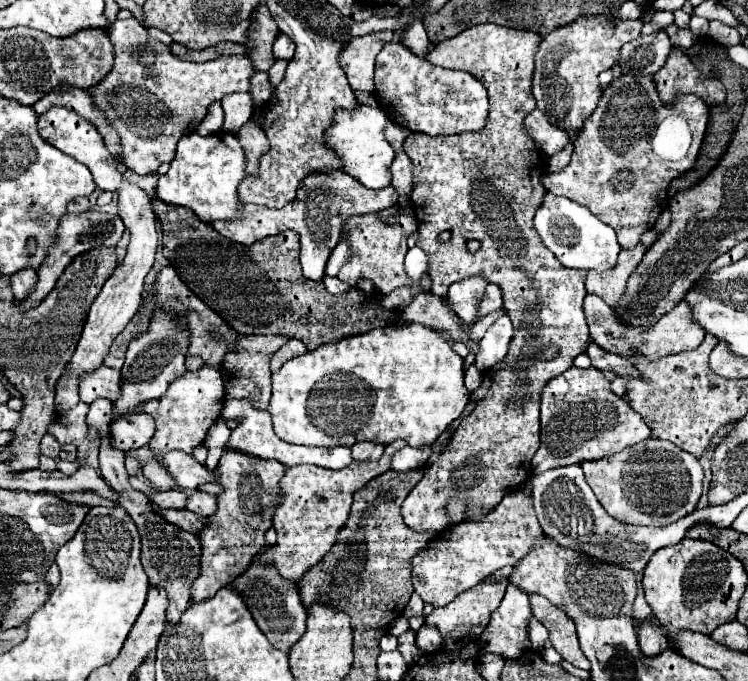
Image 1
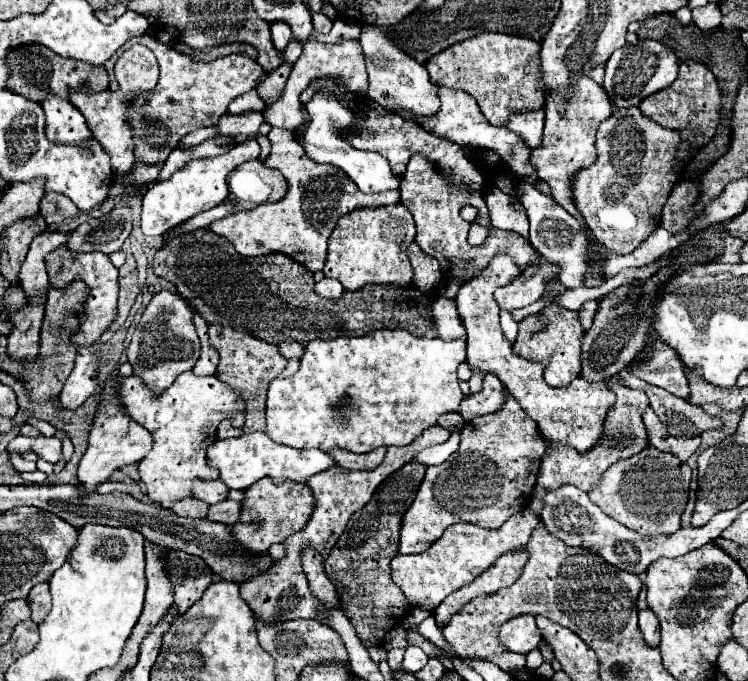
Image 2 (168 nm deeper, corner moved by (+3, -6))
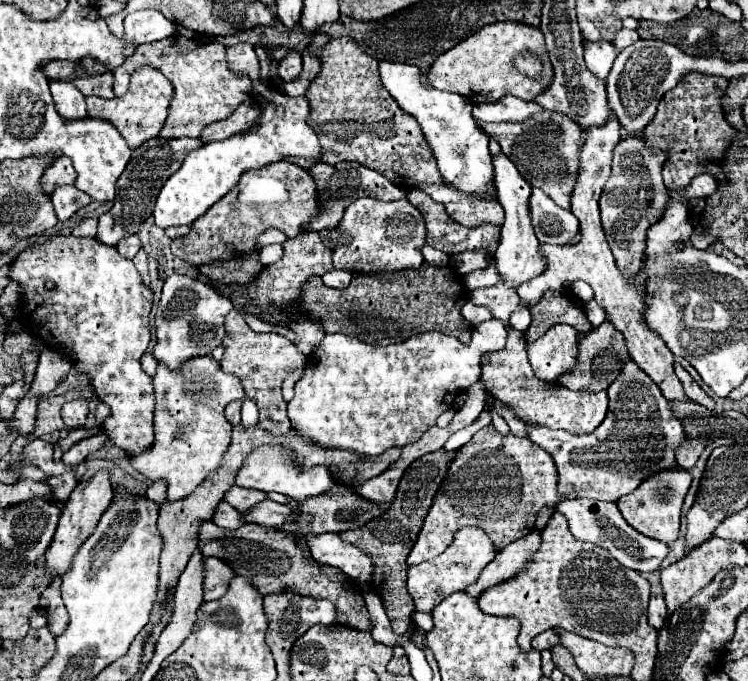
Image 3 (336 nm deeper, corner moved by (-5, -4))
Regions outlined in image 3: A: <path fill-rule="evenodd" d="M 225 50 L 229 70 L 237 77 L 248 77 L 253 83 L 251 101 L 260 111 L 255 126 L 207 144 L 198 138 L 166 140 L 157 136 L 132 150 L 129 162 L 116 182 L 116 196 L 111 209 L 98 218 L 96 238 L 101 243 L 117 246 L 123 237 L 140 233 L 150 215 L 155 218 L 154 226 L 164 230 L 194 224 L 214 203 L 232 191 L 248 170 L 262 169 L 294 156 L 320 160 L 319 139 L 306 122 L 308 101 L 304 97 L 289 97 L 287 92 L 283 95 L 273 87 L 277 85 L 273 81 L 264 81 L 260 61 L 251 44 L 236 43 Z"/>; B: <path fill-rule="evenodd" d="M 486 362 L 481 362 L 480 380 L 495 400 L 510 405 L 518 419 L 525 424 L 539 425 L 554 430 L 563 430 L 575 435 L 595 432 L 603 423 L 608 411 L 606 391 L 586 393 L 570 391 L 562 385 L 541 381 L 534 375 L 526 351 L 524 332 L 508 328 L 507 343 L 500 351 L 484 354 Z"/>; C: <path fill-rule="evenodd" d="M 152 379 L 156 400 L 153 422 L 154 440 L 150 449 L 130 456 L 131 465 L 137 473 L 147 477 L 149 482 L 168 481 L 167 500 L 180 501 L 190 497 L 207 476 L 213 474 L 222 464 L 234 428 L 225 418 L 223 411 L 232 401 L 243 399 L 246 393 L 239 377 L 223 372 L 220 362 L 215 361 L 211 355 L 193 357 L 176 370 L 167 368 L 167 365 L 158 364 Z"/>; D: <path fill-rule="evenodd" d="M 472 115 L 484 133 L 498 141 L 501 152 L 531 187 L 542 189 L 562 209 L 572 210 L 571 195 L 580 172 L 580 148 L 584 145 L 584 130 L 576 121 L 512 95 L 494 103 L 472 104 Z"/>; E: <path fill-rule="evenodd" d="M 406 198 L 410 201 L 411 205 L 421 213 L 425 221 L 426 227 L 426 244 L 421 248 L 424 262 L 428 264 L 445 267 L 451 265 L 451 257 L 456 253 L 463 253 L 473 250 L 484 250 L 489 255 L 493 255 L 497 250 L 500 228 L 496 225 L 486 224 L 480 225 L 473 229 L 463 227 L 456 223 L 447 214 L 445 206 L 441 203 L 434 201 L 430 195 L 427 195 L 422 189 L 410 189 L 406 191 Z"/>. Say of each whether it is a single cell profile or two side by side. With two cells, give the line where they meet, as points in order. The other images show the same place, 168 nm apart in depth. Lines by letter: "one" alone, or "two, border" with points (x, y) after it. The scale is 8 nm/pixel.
A: two, border (203, 144), (191, 150), (184, 157), (178, 168), (164, 182), (156, 196), (152, 214)
B: one
C: one
D: two, border (544, 111), (535, 112), (523, 120), (478, 122)
E: two, border (425, 244), (430, 244), (451, 256)

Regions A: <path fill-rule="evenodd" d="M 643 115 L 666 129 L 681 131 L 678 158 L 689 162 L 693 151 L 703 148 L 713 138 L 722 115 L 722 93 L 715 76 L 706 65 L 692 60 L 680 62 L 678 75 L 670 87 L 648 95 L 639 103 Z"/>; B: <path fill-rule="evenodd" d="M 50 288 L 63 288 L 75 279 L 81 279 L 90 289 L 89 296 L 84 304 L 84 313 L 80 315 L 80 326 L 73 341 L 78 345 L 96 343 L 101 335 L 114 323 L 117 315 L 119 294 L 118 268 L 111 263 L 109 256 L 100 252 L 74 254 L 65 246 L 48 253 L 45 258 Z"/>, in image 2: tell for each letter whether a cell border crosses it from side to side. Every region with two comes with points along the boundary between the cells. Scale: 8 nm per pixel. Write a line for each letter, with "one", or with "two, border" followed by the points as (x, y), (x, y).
A: one
B: one

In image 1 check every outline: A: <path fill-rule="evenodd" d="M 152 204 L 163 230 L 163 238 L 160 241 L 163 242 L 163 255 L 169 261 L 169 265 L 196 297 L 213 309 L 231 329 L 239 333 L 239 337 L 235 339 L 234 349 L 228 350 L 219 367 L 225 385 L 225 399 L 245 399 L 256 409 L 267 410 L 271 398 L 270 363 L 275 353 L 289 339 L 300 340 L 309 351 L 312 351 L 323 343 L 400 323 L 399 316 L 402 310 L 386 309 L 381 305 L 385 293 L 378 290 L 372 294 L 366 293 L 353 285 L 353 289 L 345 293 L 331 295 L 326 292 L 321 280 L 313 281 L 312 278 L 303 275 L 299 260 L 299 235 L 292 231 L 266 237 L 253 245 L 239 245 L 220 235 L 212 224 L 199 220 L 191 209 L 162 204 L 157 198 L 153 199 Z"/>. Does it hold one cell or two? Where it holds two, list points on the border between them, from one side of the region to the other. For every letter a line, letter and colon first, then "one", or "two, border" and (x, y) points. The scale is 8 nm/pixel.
A: two, border (239, 335), (281, 334), (289, 338)

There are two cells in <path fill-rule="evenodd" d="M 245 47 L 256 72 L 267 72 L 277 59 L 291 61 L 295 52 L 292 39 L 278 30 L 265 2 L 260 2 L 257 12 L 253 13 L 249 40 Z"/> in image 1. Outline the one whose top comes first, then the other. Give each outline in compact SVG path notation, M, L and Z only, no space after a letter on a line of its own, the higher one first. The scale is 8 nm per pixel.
M260 2L257 12L253 13L249 40L245 44L256 72L267 72L277 60L273 55L273 43L278 34L278 25L265 7L265 2Z
M280 32L280 34L275 37L273 43L273 55L275 59L282 59L284 61L291 61L295 52L295 45L290 37L286 34Z

